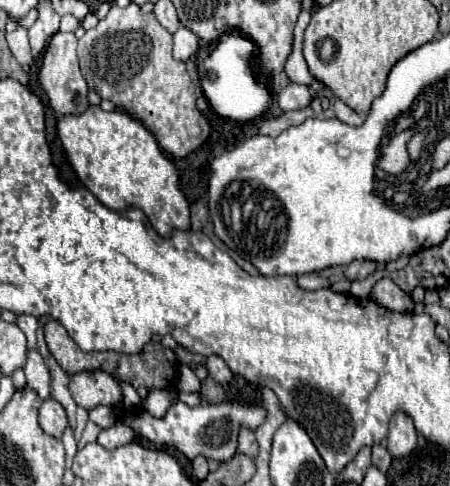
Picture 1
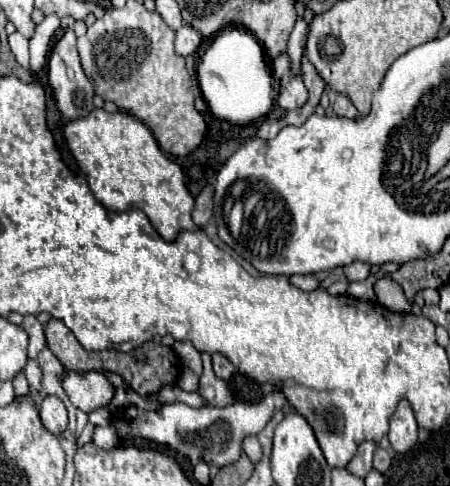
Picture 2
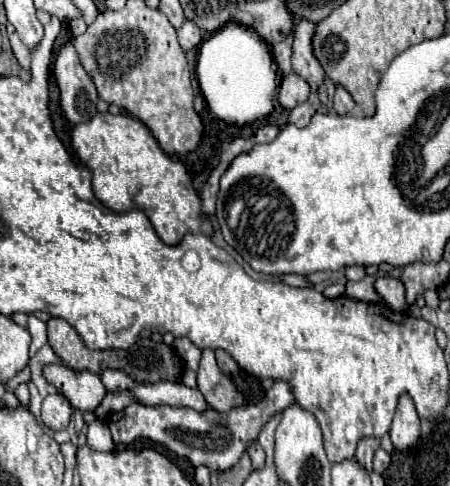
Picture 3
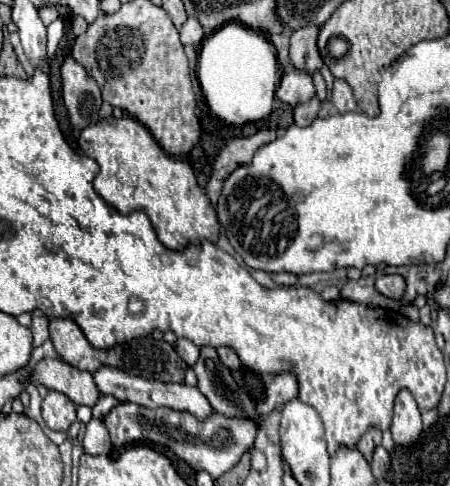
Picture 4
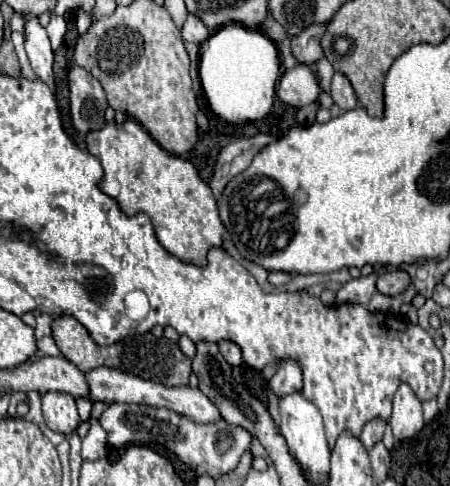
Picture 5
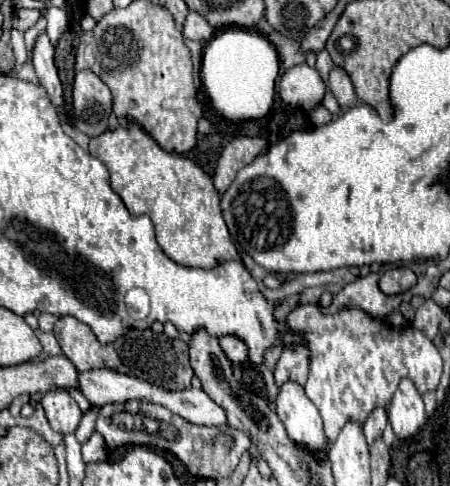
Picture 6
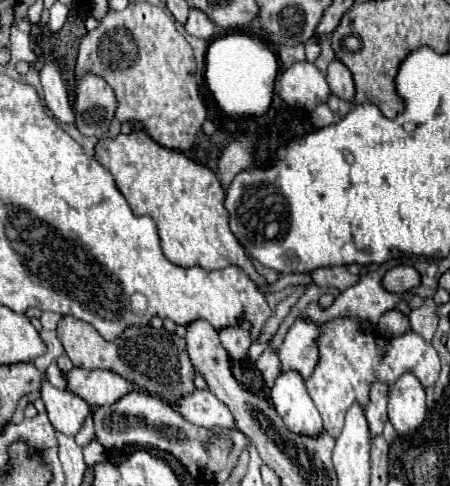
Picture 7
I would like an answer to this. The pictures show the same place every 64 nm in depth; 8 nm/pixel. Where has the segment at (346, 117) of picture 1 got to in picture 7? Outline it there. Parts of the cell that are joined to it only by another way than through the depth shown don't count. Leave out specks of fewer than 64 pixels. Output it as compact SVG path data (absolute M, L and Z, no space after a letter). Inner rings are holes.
M332 60L328 64L326 80L328 80L334 96L338 96L346 102L354 102L354 80L352 80L350 70L340 60Z

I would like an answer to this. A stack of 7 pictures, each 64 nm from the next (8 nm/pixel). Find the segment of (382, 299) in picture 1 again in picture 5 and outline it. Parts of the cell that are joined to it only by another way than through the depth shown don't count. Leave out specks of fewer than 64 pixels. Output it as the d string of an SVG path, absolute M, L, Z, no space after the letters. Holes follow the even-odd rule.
M394 270L394 272L386 272L378 278L378 290L384 292L386 296L396 296L396 294L402 294L410 286L410 282L412 282L412 278L408 272Z

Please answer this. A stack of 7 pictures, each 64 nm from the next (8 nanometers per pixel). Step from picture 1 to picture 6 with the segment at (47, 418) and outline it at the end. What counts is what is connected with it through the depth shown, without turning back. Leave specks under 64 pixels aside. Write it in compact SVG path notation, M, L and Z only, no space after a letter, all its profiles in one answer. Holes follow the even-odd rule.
M50 390L42 396L40 404L46 412L46 418L52 426L52 430L56 430L58 434L74 434L76 432L84 412L78 408L76 400L72 396L68 396L68 392Z

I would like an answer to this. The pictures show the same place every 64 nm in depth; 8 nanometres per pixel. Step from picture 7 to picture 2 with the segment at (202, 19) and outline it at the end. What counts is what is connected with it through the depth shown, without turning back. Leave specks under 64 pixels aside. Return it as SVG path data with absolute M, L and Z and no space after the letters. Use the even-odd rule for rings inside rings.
M184 24L180 30L176 30L176 52L180 52L180 56L194 54L200 42L202 42L202 34L194 30L190 24Z

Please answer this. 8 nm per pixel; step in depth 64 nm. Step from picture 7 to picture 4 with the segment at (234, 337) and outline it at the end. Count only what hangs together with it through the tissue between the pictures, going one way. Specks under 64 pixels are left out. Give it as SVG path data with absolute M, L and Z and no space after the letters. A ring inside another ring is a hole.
M220 346L218 348L218 354L220 354L220 360L230 368L230 370L236 370L240 366L240 358L238 354L230 348L230 346Z

